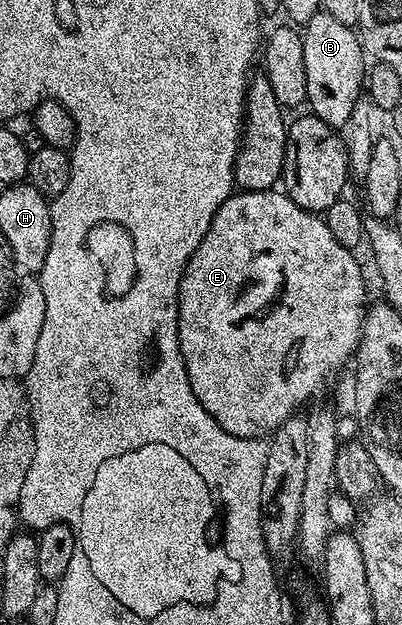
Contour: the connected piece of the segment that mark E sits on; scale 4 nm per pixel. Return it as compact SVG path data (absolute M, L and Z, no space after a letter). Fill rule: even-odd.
M277 188L251 193L238 191L219 207L202 242L188 258L186 270L180 279L178 325L180 351L184 359L184 367L188 371L188 383L192 383L192 391L204 407L204 411L208 411L208 415L212 415L212 419L216 419L216 423L220 423L224 431L237 437L266 439L307 404L304 394L296 393L300 391L292 391L295 388L294 378L292 377L291 381L285 381L285 376L282 374L287 357L295 358L293 367L297 371L315 379L321 379L333 373L333 370L346 359L346 354L350 353L350 349L354 348L354 343L358 339L358 325L361 321L362 287L359 278L364 274L364 269L362 265L355 267L356 260L358 257L352 250L341 245L332 236L332 231L328 231L325 220L319 214L310 213L307 209L301 209L296 203L292 203L292 199L285 191L279 191Z

